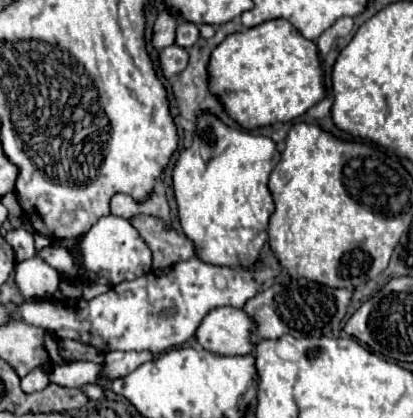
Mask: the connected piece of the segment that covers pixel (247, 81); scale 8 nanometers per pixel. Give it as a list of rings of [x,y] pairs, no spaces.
[[[287,19],[265,21],[229,35],[211,55],[209,89],[245,129],[291,121],[325,97],[325,75],[315,41],[305,39]]]

